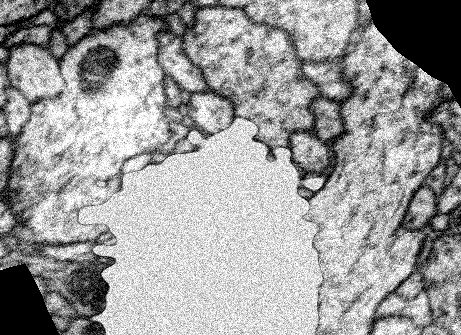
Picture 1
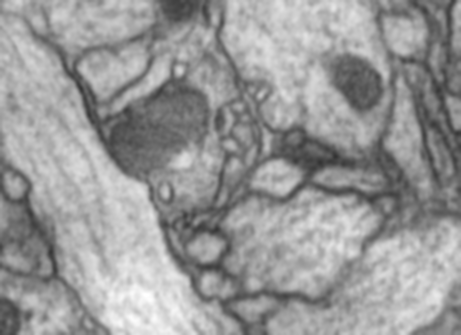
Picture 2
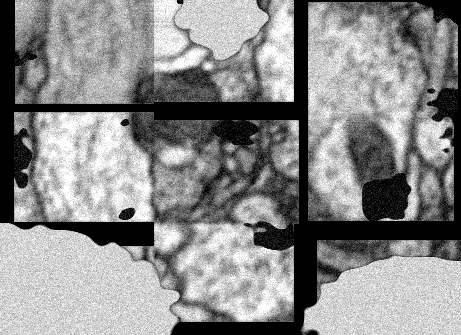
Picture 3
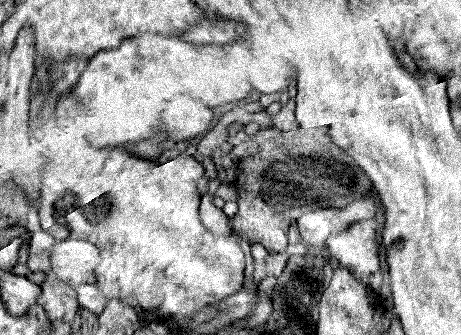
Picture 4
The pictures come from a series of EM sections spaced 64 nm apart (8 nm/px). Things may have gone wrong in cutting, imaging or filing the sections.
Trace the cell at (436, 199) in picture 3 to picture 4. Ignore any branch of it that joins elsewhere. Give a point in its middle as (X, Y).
(59, 232)

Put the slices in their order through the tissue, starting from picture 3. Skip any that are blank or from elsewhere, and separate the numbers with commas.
3, 2, 1, 4

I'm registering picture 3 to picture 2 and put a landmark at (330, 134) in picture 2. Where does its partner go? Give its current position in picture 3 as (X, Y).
(325, 192)

